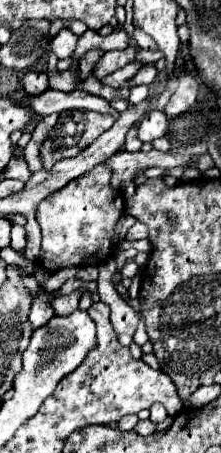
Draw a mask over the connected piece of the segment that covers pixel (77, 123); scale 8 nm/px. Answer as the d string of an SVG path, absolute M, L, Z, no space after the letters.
M63 111L57 125L41 145L43 169L51 169L59 159L79 155L101 133L113 125L113 115L95 111Z

